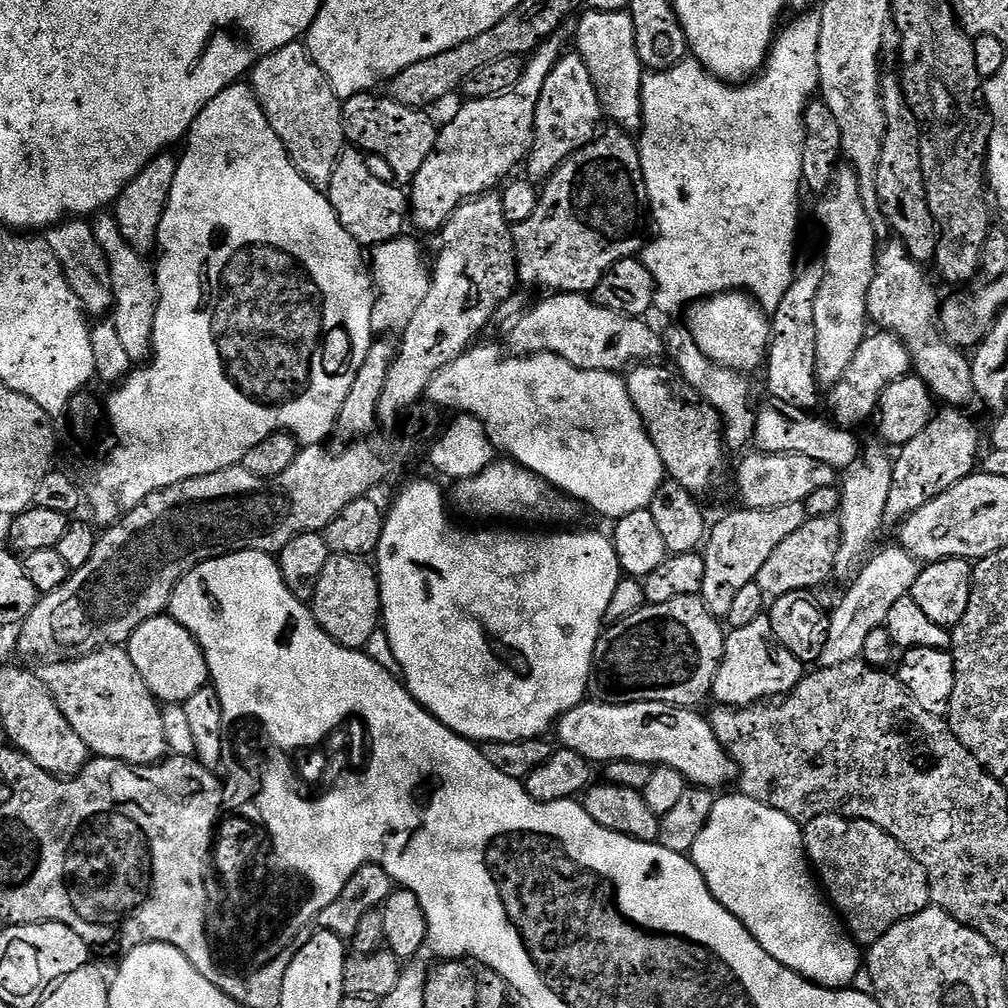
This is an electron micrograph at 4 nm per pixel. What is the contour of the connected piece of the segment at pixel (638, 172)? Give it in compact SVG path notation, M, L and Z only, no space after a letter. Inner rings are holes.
M611 130L605 134L597 135L596 139L591 140L585 148L580 148L577 152L572 153L572 157L563 160L558 166L556 173L543 185L540 192L540 201L534 210L534 214L530 218L526 218L526 222L515 225L511 229L512 250L516 253L516 275L519 283L537 284L540 288L552 288L553 293L578 292L585 294L595 293L596 287L600 279L608 273L612 267L620 260L627 260L635 257L637 253L643 249L646 243L646 235L644 236L644 227L650 224L650 205L648 202L648 191L646 190L646 182L642 174L642 162L640 161L640 150L637 141L633 139L629 133L623 130Z

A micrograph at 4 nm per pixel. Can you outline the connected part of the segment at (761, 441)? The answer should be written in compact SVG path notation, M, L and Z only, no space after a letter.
M772 407L756 412L754 444L759 451L806 454L806 458L818 458L818 462L837 470L851 469L861 459L862 444L856 441L855 431L838 428L827 419L819 420L816 414L793 414L783 407Z

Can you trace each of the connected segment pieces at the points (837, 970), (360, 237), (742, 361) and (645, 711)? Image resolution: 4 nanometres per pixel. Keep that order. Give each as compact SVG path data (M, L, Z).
M743 794L735 795L736 796L724 797L721 795L719 799L717 799L714 810L710 814L710 822L706 822L706 830L702 830L702 835L699 836L698 842L694 842L690 853L690 859L702 874L704 881L707 882L708 889L712 892L712 897L715 898L723 908L730 910L730 914L737 916L746 926L748 933L760 943L762 950L766 950L766 954L770 954L770 958L782 962L782 966L794 970L799 976L804 977L805 980L810 980L814 984L820 984L824 988L837 989L849 987L854 978L854 974L858 974L858 970L862 966L862 948L846 931L841 917L837 915L831 903L826 899L825 893L822 891L813 869L810 867L808 854L804 851L803 827L801 827L797 821L789 818L782 810L774 810L769 804L763 804L761 800L755 800Z
M345 147L326 190L338 222L342 222L346 234L353 236L361 246L375 246L403 237L406 232L404 223L407 225L410 220L410 200L405 189L375 176L368 163L369 157L359 148Z
M737 290L708 296L689 304L686 315L689 335L698 344L698 350L702 350L706 358L710 358L710 362L723 368L732 368L741 374L749 374L755 368L760 370L765 367L768 340L771 338L770 316L747 292Z
M639 700L633 704L585 702L560 717L554 732L560 735L559 743L563 747L582 754L589 762L595 762L597 765L600 763L604 766L614 760L629 760L649 766L673 768L678 770L678 774L686 777L689 785L719 790L723 784L728 784L731 780L733 783L737 779L736 763L718 742L711 723L705 717L703 720L698 713L699 711L690 708L675 708L673 704L645 700Z

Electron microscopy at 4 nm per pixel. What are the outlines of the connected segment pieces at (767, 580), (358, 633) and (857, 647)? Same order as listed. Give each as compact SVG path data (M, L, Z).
M836 516L809 518L801 528L794 530L794 534L790 534L790 538L786 538L786 542L778 545L778 550L774 550L770 558L766 558L766 566L762 566L756 575L756 584L768 598L813 590L833 579L839 545L840 522Z
M334 554L322 570L322 578L318 578L318 590L314 590L310 607L318 626L326 630L326 634L330 634L336 644L344 648L367 649L370 634L374 634L382 624L380 577L377 569L359 556Z
M899 546L878 552L856 573L847 585L848 593L841 598L840 605L830 612L828 641L820 655L819 667L842 666L842 662L861 659L862 646L866 646L868 635L873 630L885 627L894 602L911 593L922 567L921 561L914 560L906 549Z

